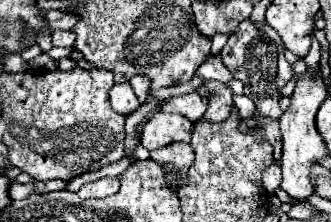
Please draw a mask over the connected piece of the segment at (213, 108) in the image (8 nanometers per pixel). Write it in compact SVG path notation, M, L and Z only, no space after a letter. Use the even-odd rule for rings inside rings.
M206 81L206 87L212 91L212 95L208 97L210 105L208 105L208 111L204 113L204 119L224 121L234 107L232 91L224 83L218 83L218 81Z

